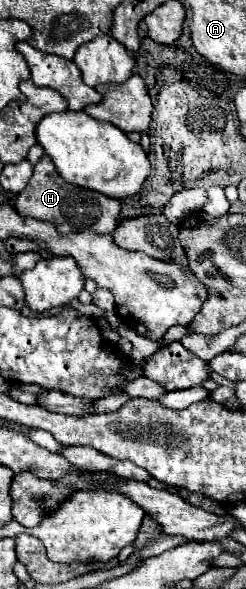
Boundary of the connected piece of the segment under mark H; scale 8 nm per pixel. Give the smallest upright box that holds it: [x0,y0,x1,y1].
[16,154,120,234]

